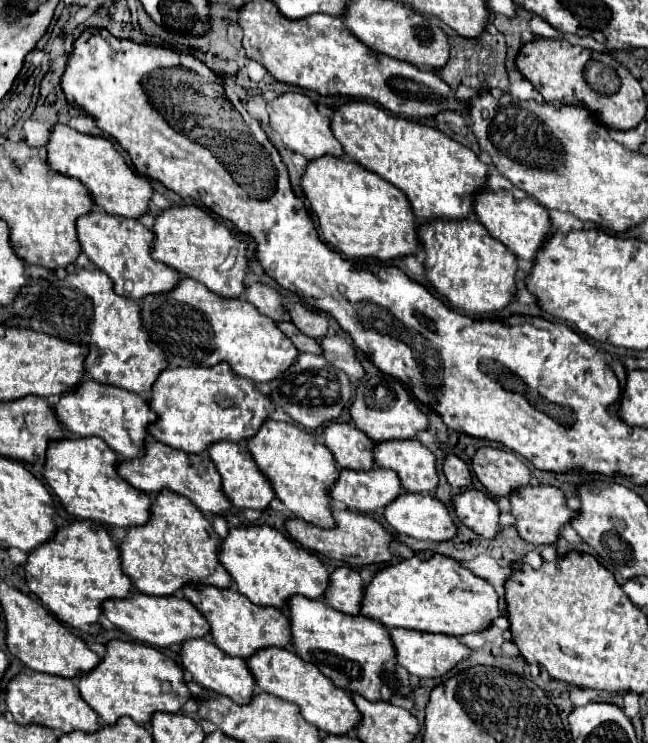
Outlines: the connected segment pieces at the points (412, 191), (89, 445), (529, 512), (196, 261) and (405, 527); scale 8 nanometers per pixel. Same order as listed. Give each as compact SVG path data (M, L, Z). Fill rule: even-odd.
M353 100L353 102L347 102L339 108L335 108L333 116L331 116L331 130L333 130L335 138L341 142L345 156L349 160L359 162L367 170L379 174L383 180L391 182L401 192L405 192L405 196L411 202L417 222L427 222L433 218L451 218L451 220L465 218L471 212L473 192L485 184L487 164L483 164L475 152L471 152L463 144L451 140L449 136L445 136L441 130L437 130L433 126L389 114L377 104L371 104L365 100L359 100L359 102Z
M87 436L87 438L61 438L61 440L51 440L49 442L49 448L47 448L47 456L45 456L43 478L47 480L47 484L51 486L51 490L55 492L55 496L61 500L61 504L65 506L65 510L69 514L77 516L77 518L99 520L103 524L121 526L121 528L141 526L149 518L151 496L145 494L145 492L141 492L141 490L135 490L129 482L125 482L115 472L117 462L119 462L117 454L113 454L113 450L109 450L109 446L105 446L105 442L101 442L101 438Z
M539 484L539 486L521 486L517 490L513 490L509 494L509 502L511 502L511 514L515 518L515 530L519 532L519 536L529 542L529 544L553 544L563 528L563 524L571 522L573 518L573 510L569 510L567 500L563 496L563 492L555 486L547 486L547 484Z
M171 206L167 210L161 210L161 214L155 218L153 224L153 246L151 246L151 256L183 276L189 276L197 282L203 282L213 294L225 296L225 298L237 298L243 292L243 278L247 272L247 256L245 248L247 244L241 242L231 234L227 224L209 212L201 210L199 206ZM233 248L239 248L239 256L235 256L235 264L227 274L219 274L217 266L229 256Z
M401 492L397 500L385 506L383 512L389 526L399 534L407 534L417 540L451 540L457 532L457 526L437 498L431 494L411 494Z

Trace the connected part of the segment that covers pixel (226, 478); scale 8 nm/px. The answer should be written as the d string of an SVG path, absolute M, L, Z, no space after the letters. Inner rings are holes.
M213 442L209 448L209 458L213 460L217 472L221 474L221 490L223 494L229 498L229 502L235 508L253 508L253 510L263 510L269 506L269 502L273 500L275 492L271 488L271 484L265 480L265 476L259 472L257 464L253 462L251 454L247 452L243 442Z

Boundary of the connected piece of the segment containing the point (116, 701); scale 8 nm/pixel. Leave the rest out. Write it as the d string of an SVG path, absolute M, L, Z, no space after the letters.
M109 640L101 662L75 682L81 698L99 714L103 724L115 724L119 716L131 716L137 724L147 724L153 712L179 712L191 698L177 662L153 646L125 640Z

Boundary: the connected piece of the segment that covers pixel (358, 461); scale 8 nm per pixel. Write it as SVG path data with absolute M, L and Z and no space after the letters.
M331 422L323 428L323 440L341 468L373 468L373 440L355 426L347 422Z

